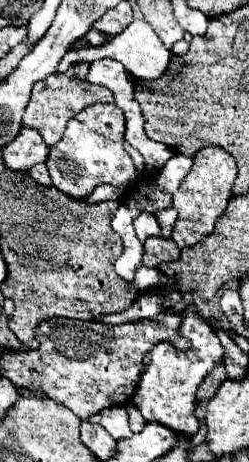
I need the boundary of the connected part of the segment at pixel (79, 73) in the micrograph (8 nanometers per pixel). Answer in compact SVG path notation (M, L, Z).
M77 62L65 74L51 74L33 86L31 100L23 112L23 126L31 126L31 128L39 130L39 134L43 136L47 146L53 146L63 136L63 130L65 130L67 122L75 116L75 112L83 110L89 104L97 104L97 102L113 104L111 90L85 80L87 70L89 70L89 62Z

